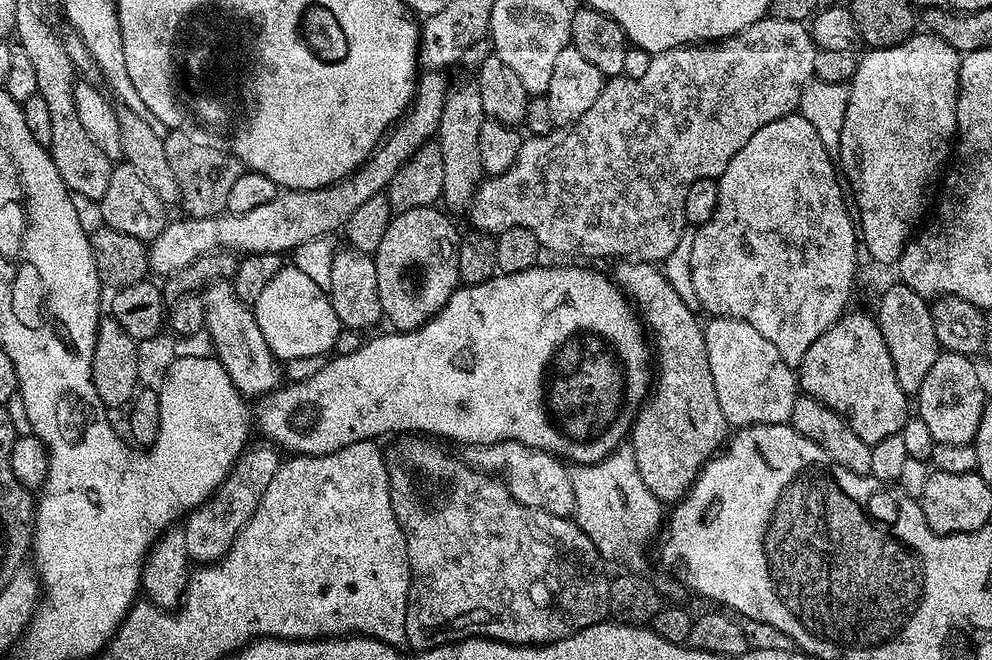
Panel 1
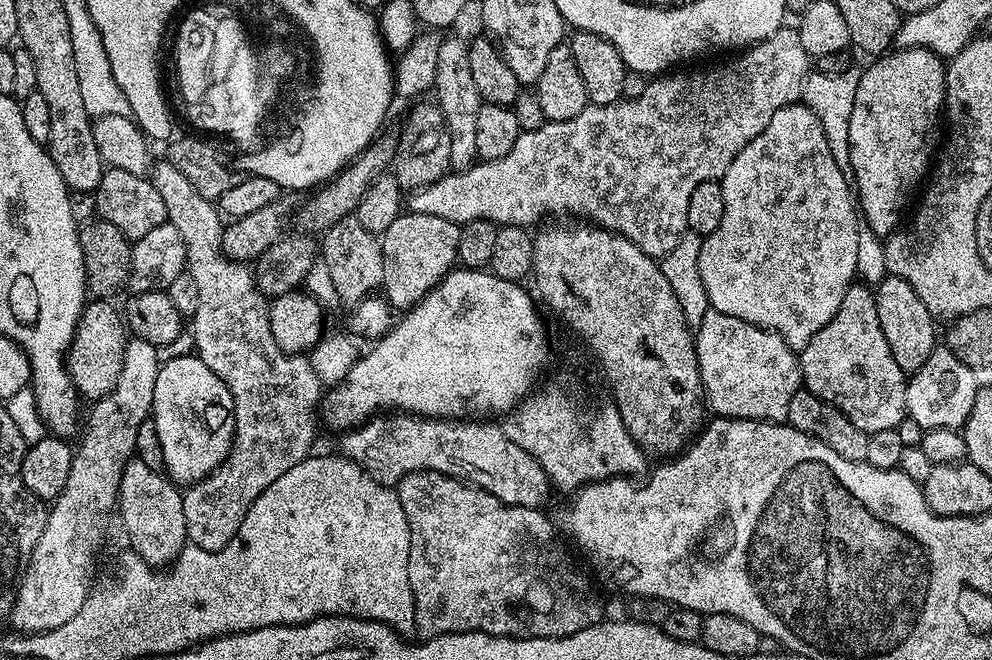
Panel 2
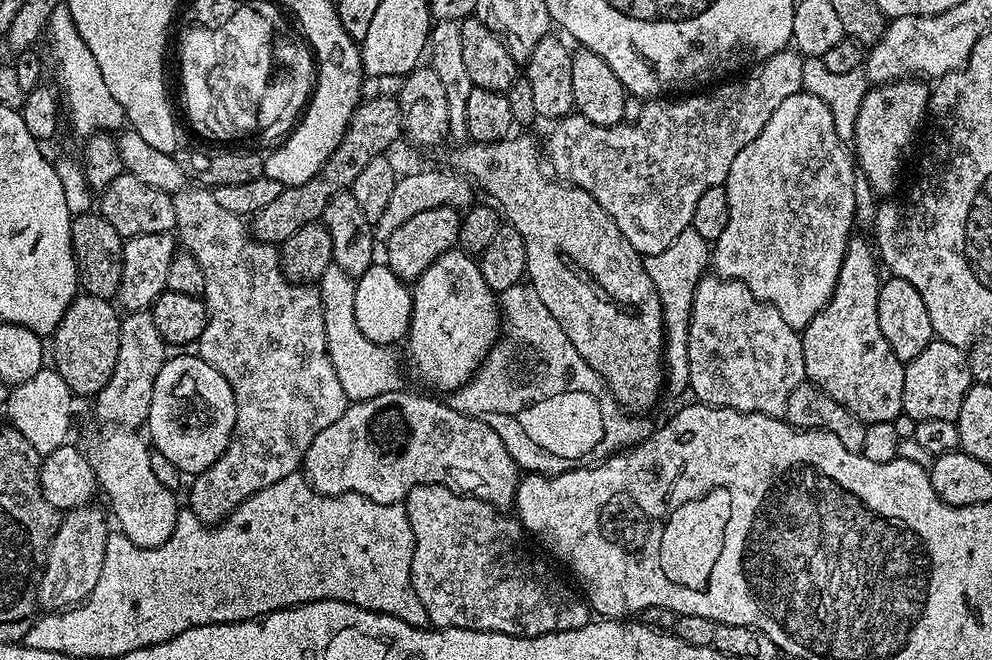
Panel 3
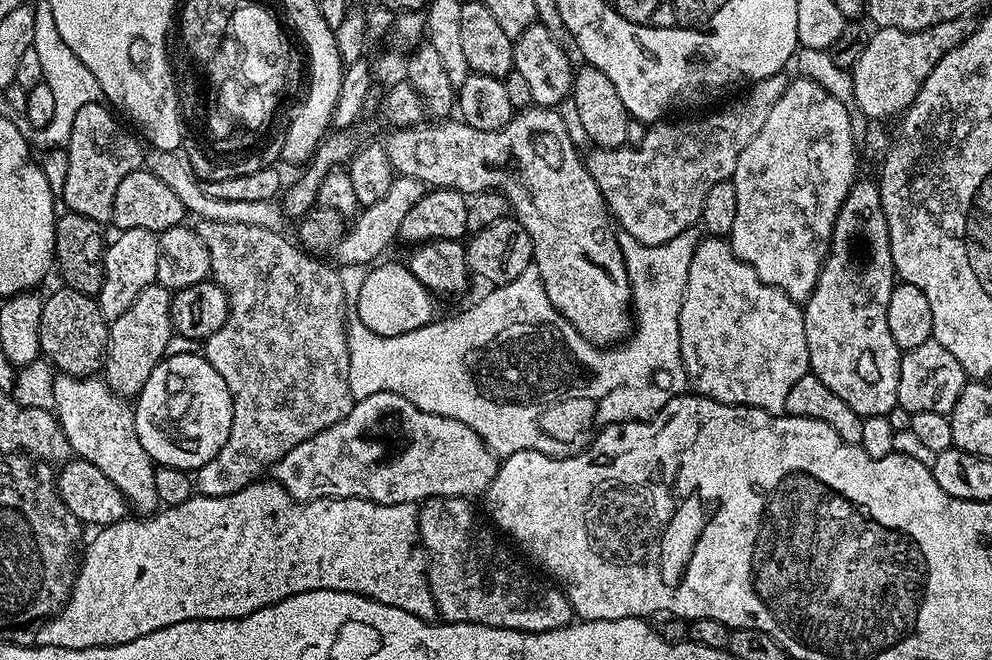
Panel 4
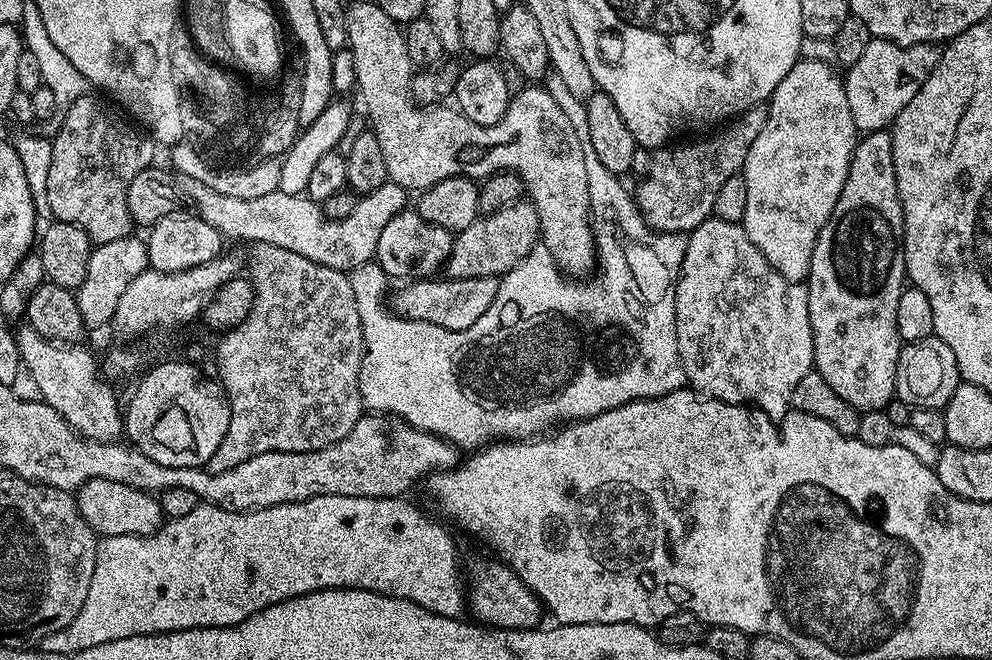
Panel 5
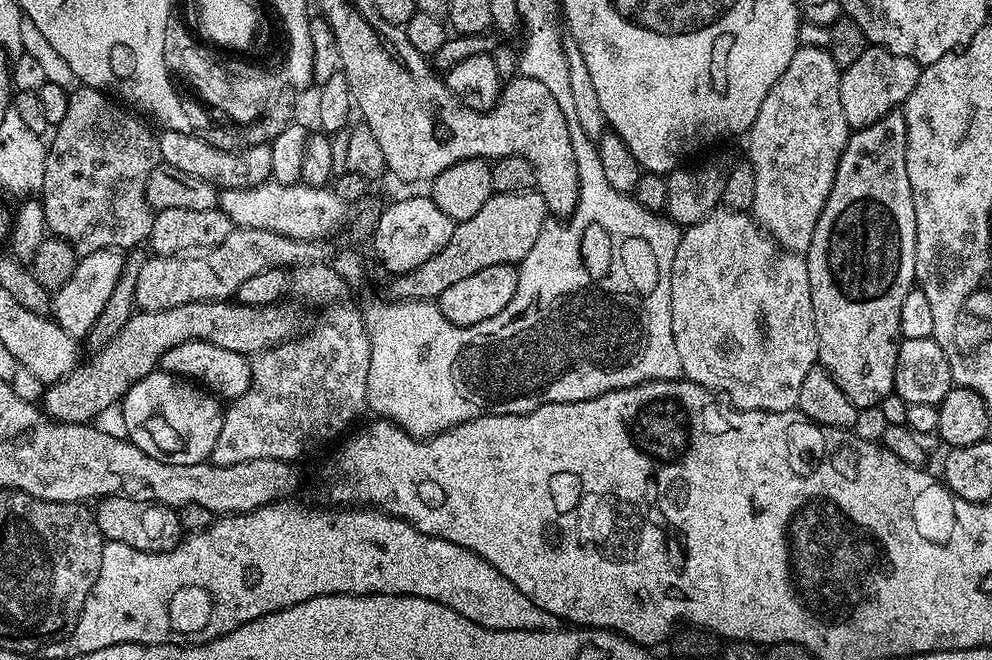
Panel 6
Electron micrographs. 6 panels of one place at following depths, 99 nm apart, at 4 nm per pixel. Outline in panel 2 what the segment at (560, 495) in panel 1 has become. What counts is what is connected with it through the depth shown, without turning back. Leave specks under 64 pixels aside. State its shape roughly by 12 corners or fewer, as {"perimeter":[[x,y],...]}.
{"perimeter":[[399,410],[345,431],[380,484],[437,472],[540,508],[546,470],[499,423]]}

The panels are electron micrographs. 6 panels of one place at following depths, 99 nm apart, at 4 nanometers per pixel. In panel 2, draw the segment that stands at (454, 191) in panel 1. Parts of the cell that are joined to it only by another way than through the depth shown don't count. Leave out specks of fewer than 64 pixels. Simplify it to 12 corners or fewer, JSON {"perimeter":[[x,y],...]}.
{"perimeter":[[445,35],[436,103],[450,134],[450,164],[477,163],[483,100],[470,71],[469,41]]}

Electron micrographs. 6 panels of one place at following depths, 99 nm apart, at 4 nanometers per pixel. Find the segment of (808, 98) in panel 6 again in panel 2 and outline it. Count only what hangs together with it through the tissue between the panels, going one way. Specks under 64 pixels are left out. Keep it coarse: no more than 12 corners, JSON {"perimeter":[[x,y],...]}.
{"perimeter":[[803,102],[730,162],[711,311],[794,350],[857,279],[858,204]]}

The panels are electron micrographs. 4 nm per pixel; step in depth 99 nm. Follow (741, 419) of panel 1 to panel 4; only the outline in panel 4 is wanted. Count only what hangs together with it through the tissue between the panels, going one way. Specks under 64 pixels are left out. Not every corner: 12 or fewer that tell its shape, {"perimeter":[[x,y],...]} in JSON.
{"perimeter":[[704,238],[678,338],[691,391],[784,412],[804,310]]}

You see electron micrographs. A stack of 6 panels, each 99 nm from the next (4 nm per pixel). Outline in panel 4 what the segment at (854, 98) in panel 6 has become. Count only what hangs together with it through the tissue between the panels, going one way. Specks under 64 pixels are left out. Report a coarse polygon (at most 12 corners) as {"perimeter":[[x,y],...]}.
{"perimeter":[[967,19],[876,28],[850,69],[855,111],[899,117]]}

